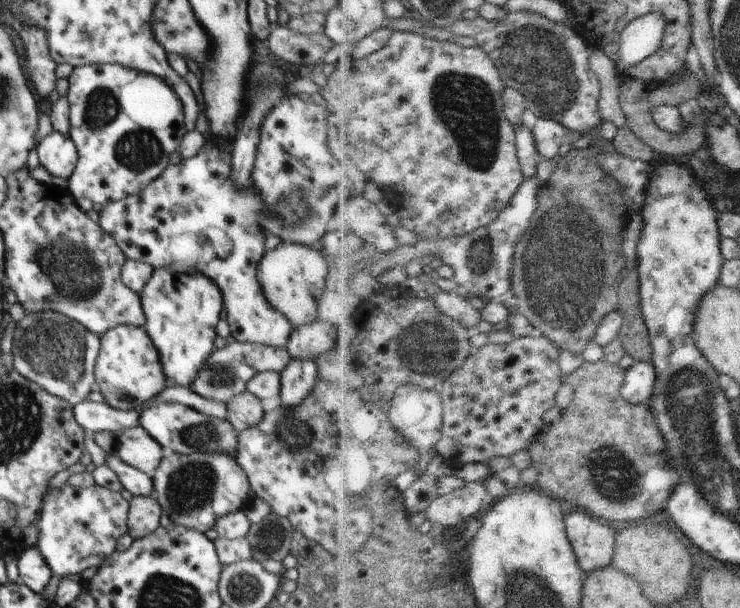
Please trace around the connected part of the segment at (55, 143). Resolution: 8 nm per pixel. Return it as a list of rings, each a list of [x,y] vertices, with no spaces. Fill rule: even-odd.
[[[59,132],[42,137],[35,146],[39,156],[39,164],[42,165],[51,176],[68,180],[72,171],[76,168],[78,153],[70,135],[64,136]]]

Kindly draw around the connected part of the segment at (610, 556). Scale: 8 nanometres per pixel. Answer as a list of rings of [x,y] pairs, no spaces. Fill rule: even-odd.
[[[584,512],[570,513],[566,522],[570,540],[588,577],[614,564],[619,532]]]

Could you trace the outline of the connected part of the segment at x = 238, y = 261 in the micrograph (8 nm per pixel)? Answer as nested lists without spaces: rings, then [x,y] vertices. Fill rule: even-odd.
[[[207,141],[204,150],[179,164],[169,164],[168,168],[146,188],[127,196],[118,202],[103,205],[99,213],[99,225],[107,232],[128,259],[150,264],[153,269],[173,267],[173,272],[184,274],[204,274],[222,292],[226,318],[231,336],[243,343],[258,343],[272,348],[286,348],[292,326],[284,314],[274,310],[262,294],[258,284],[257,266],[264,256],[266,212],[262,208],[262,196],[249,185],[240,190],[232,182],[230,142]]]

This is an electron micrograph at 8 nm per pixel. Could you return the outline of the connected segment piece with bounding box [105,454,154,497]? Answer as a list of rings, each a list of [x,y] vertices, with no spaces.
[[[115,454],[107,455],[105,464],[116,472],[123,488],[133,496],[149,496],[154,491],[153,478],[134,467],[124,464]]]

